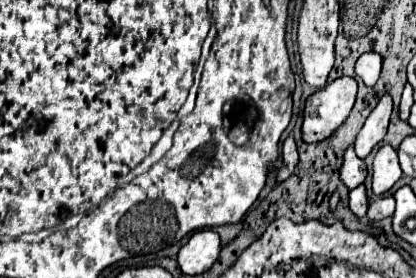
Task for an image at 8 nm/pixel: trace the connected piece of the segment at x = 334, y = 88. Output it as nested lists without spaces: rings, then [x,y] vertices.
[[[338,77],[306,99],[302,141],[318,143],[330,137],[348,117],[356,101],[356,79]]]

